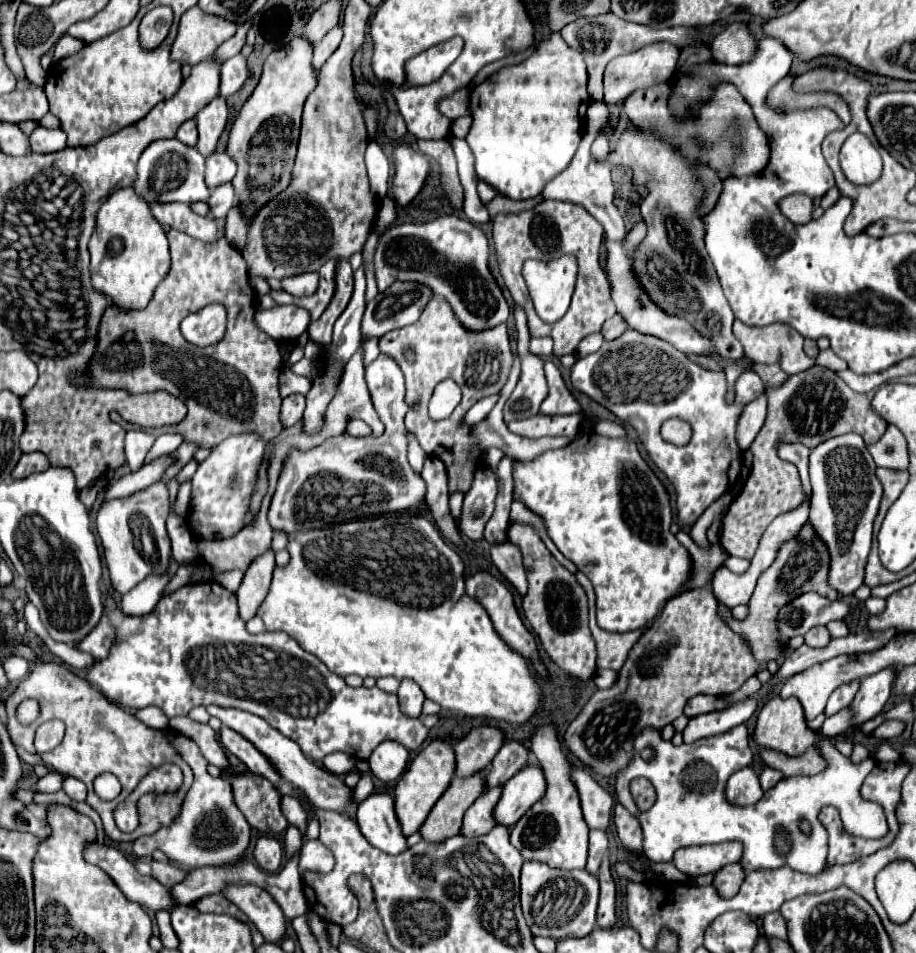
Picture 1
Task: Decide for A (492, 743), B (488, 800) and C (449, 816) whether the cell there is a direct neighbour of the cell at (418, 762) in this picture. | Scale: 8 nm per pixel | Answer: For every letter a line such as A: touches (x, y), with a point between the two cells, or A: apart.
A: touches (454, 758)
B: apart
C: touches (435, 803)

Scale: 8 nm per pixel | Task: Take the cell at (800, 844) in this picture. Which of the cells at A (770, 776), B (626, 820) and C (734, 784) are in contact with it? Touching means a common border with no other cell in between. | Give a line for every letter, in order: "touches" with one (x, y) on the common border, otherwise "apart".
A: touches (774, 784)
B: touches (636, 819)
C: touches (735, 803)

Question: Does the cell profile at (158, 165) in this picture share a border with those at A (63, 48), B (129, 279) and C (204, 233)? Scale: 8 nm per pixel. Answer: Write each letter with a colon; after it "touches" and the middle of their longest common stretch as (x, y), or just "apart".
A: apart
B: touches (139, 195)
C: touches (171, 201)

